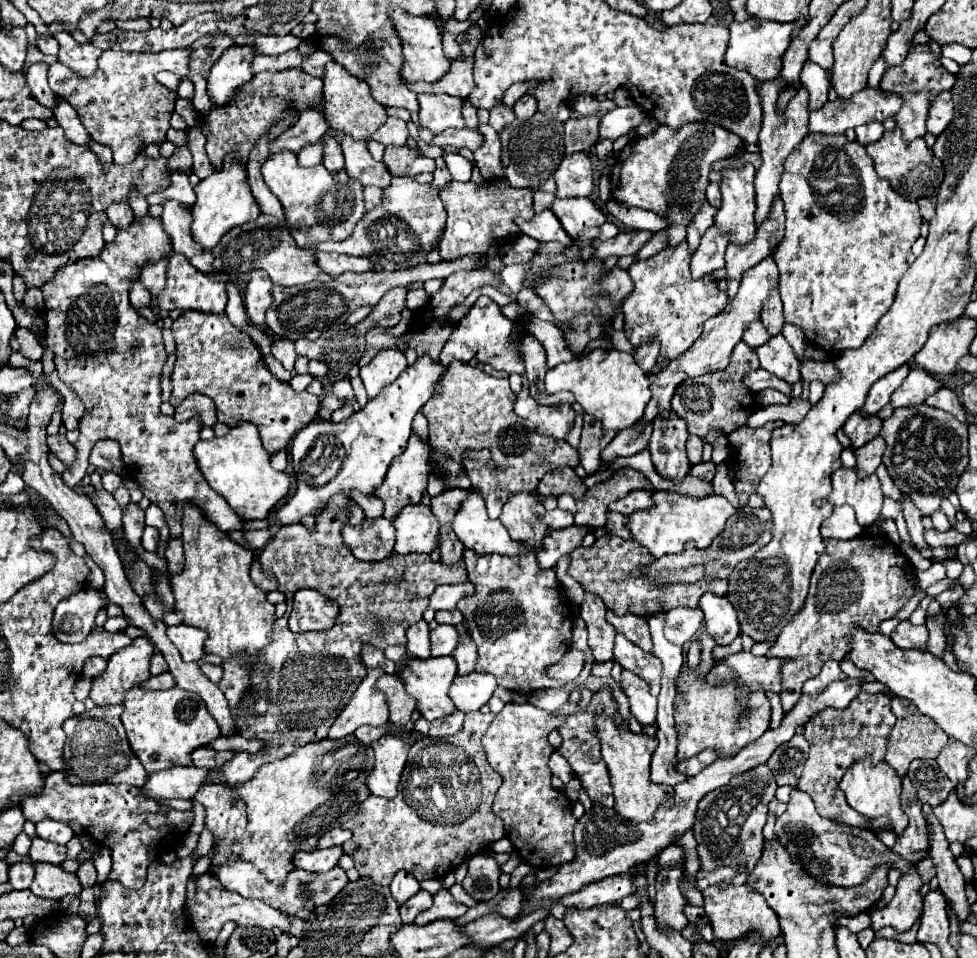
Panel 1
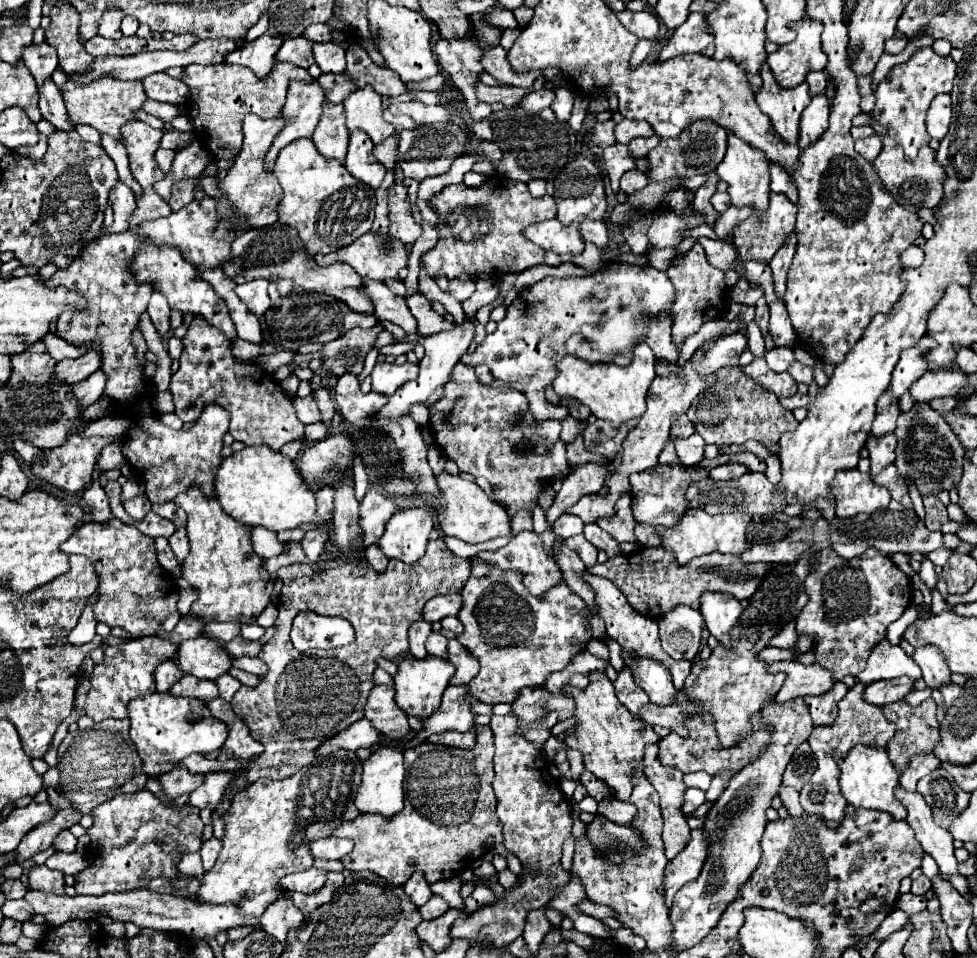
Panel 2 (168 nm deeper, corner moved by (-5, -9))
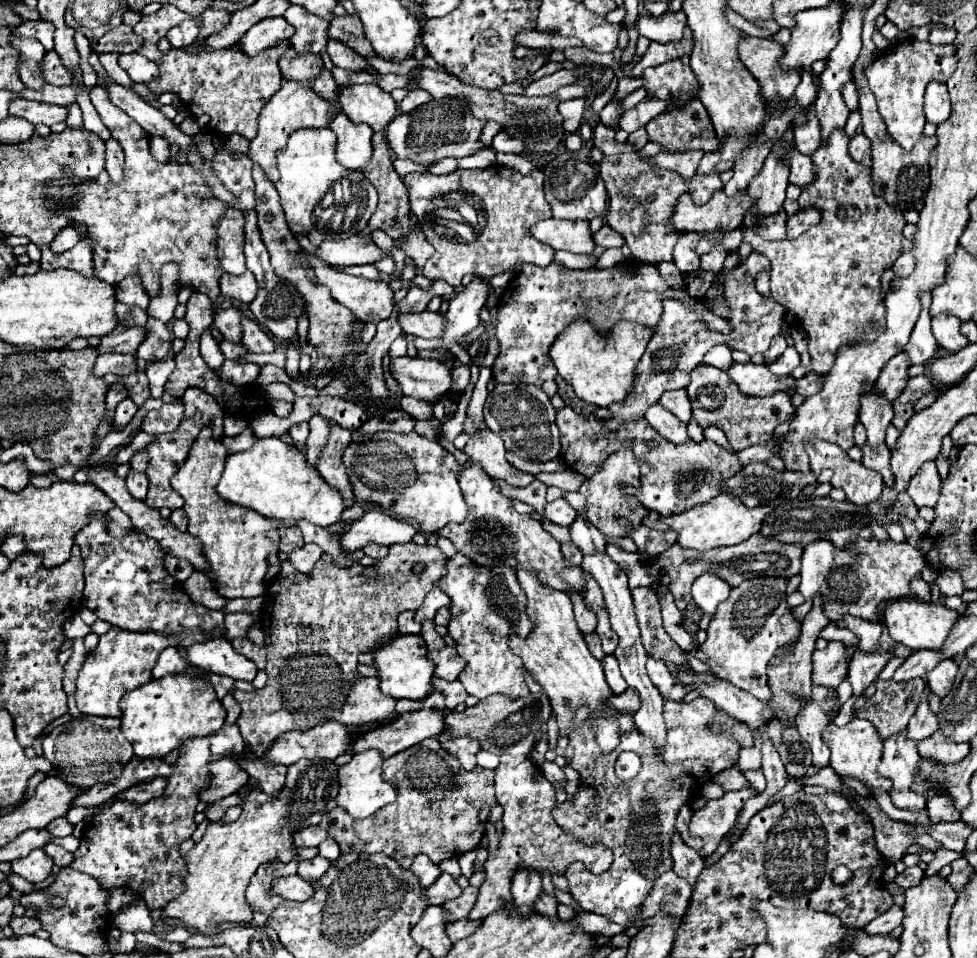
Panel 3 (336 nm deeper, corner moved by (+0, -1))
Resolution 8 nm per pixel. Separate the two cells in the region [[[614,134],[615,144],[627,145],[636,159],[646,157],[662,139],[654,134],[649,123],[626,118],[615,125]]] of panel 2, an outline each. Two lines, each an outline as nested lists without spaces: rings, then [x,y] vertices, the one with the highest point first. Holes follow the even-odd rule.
[[[624,118],[614,128],[615,144],[627,145],[637,138],[649,138],[654,135],[651,125],[643,120]]]
[[[656,134],[649,138],[637,138],[629,143],[628,149],[632,153],[632,157],[636,159],[641,159],[646,157],[651,149],[657,147],[662,137],[658,137]]]

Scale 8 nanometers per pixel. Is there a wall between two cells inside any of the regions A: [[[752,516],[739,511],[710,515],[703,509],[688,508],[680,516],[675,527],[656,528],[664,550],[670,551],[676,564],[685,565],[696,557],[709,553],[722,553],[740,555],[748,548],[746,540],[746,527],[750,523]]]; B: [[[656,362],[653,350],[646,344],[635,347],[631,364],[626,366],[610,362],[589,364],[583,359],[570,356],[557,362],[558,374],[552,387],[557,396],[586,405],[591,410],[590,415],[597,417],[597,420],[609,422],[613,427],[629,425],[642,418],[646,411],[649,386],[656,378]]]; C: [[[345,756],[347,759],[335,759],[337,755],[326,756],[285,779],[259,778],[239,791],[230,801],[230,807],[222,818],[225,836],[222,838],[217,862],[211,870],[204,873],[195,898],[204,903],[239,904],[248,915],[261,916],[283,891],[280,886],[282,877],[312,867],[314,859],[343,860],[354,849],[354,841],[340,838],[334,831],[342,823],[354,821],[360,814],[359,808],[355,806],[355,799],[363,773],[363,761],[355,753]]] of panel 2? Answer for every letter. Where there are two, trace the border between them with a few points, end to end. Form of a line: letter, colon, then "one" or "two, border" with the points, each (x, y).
A: one
B: one
C: two, border (334, 835), (331, 834), (318, 838), (309, 845), (309, 850), (314, 858)

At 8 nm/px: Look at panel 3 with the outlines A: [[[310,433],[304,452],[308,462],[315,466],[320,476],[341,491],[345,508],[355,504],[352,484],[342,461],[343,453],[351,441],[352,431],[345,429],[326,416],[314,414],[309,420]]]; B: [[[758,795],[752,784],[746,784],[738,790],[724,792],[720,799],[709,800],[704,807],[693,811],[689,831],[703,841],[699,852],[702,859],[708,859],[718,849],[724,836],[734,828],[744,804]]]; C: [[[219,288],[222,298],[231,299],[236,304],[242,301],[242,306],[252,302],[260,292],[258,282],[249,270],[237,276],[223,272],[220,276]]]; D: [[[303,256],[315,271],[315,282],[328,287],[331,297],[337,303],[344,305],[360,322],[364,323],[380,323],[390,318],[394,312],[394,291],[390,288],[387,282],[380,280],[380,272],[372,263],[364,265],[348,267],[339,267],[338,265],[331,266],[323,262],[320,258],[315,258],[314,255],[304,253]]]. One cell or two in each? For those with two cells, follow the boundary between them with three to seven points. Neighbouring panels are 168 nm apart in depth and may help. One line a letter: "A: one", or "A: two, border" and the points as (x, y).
A: two, border (328, 420), (329, 432), (318, 452), (315, 465)
B: one
C: one
D: two, border (335, 267), (347, 274), (379, 280)

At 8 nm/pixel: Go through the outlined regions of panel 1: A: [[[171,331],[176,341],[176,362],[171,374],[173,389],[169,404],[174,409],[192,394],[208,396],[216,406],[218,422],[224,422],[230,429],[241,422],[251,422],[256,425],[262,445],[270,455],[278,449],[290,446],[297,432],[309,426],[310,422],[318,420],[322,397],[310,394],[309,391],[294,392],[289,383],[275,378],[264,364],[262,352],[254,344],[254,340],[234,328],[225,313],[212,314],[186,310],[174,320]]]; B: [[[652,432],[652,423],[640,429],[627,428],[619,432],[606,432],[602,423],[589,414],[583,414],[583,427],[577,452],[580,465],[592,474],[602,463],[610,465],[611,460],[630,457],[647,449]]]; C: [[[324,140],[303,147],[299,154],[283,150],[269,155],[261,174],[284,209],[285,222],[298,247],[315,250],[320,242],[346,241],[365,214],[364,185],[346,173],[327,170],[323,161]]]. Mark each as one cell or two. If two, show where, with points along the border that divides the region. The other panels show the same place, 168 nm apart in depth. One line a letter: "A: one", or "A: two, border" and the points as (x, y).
A: one
B: two, border (617, 432), (600, 452), (599, 459), (601, 463)
C: two, border (297, 155), (297, 160), (302, 165), (321, 164)

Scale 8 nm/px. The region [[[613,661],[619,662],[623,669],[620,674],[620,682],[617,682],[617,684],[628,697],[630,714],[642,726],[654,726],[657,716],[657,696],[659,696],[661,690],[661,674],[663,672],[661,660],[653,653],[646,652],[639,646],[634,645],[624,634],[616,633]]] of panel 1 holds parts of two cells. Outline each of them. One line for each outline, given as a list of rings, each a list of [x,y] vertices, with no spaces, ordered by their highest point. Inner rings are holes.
[[[616,633],[613,661],[619,662],[622,669],[629,670],[642,678],[650,686],[651,694],[659,696],[663,665],[653,653],[646,652],[630,642],[624,634]]]
[[[626,669],[622,670],[620,682],[617,684],[628,697],[630,714],[642,726],[654,726],[657,716],[657,697],[651,694],[650,686]]]

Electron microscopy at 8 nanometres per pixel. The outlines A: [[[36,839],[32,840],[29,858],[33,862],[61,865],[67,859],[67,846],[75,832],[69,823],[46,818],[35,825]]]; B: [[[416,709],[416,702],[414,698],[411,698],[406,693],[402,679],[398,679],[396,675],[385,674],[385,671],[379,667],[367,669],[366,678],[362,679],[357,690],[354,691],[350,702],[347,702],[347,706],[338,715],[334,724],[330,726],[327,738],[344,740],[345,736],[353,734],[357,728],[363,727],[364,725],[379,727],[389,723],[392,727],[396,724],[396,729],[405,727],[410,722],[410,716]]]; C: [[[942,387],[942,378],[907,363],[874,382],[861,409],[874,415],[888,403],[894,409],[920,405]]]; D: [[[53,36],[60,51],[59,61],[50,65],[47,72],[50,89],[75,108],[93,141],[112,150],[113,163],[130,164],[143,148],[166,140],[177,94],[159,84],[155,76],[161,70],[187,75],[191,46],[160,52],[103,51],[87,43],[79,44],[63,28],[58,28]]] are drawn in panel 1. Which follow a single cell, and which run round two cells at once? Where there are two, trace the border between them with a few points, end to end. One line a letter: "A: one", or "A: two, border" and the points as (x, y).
A: two, border (38, 837), (51, 841), (64, 845)
B: two, border (384, 674), (374, 685), (384, 694), (389, 722)
C: two, border (912, 366), (891, 394), (889, 403)
D: two, border (103, 51), (97, 59), (97, 67), (90, 77), (80, 76), (67, 65), (58, 61)

